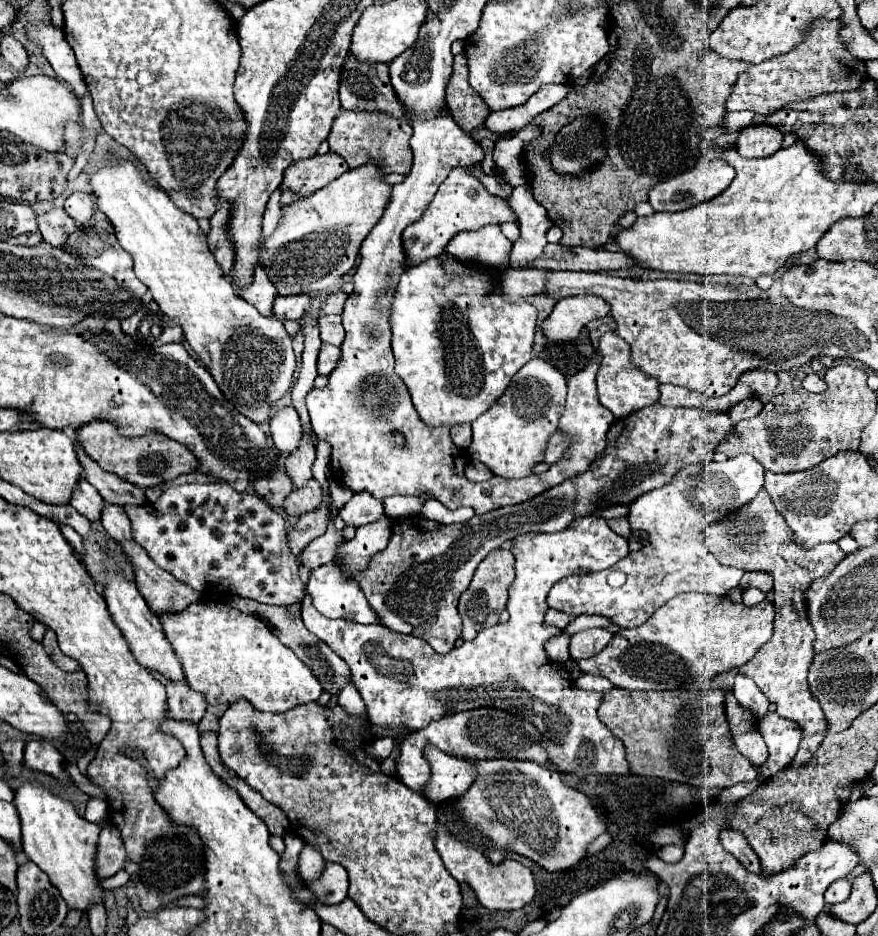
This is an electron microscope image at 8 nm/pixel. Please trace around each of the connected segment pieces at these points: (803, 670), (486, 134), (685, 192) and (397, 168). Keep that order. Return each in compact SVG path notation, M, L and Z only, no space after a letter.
M765 488L739 512L725 516L721 522L711 526L707 530L707 546L721 564L729 564L745 572L767 572L773 576L773 634L757 650L757 654L739 668L739 674L749 676L759 686L767 700L777 706L779 716L795 720L801 726L803 736L823 732L827 728L823 710L807 686L807 670L811 666L811 658L815 656L815 632L807 620L803 594L815 578L827 576L841 562L845 552L837 544L819 544L809 552L799 550L799 546L793 542L789 526L773 508Z
M481 126L481 128L477 128L473 134L471 134L471 138L475 140L475 142L479 142L479 140L493 140L493 142L499 142L499 140L503 140L503 138L511 138L511 134L515 134L515 132L507 132L507 134L495 134L495 132L491 132L487 126Z
M701 158L691 170L677 174L675 178L669 178L665 182L655 184L649 190L649 202L653 206L653 210L657 212L679 212L679 210L687 210L695 204L701 204L705 200L715 198L717 194L721 194L735 178L735 170L733 166L729 166L725 160L707 160Z
M345 110L341 116L335 118L331 134L327 138L329 146L333 152L341 154L351 168L357 168L361 164L367 164L371 160L379 160L383 166L383 172L391 174L409 174L411 164L413 164L413 154L409 146L413 130L409 124L399 122L383 112L349 112Z

